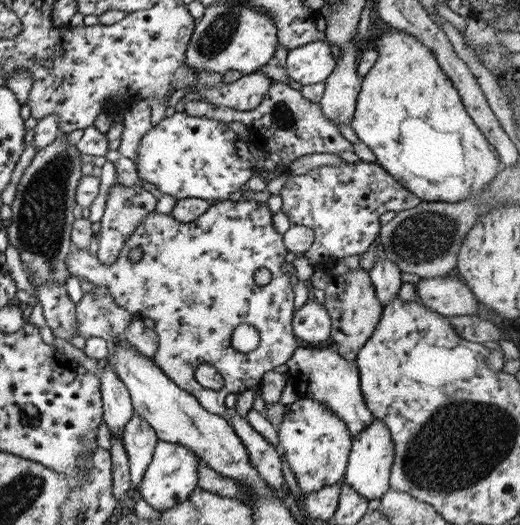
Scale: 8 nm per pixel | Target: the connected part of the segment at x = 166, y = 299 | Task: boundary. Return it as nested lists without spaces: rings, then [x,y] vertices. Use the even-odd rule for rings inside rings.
[[[238,196],[230,200],[224,200],[223,202],[215,202],[209,207],[209,209],[207,209],[207,212],[203,213],[203,215],[199,216],[195,221],[189,222],[177,221],[171,214],[165,215],[164,213],[157,213],[156,210],[153,210],[153,212],[147,214],[147,217],[144,217],[142,224],[138,225],[136,230],[127,238],[123,249],[120,251],[120,256],[116,259],[115,263],[112,263],[111,265],[103,265],[101,261],[96,257],[90,256],[88,252],[77,250],[74,247],[66,257],[67,271],[72,273],[73,276],[84,279],[84,281],[90,281],[95,286],[109,288],[111,295],[114,297],[114,303],[124,307],[130,314],[132,314],[133,319],[142,319],[144,317],[153,319],[155,322],[154,330],[159,341],[157,351],[152,357],[155,365],[161,369],[163,373],[166,373],[167,377],[175,382],[175,385],[178,385],[181,389],[190,393],[192,397],[195,397],[200,406],[206,411],[217,416],[224,416],[227,411],[224,402],[229,393],[240,394],[246,389],[259,386],[263,374],[266,371],[279,367],[279,365],[283,365],[283,363],[287,363],[287,361],[291,359],[292,353],[300,346],[297,342],[298,339],[292,330],[292,317],[294,314],[293,284],[290,282],[292,276],[288,276],[281,270],[283,263],[291,258],[291,254],[285,247],[283,235],[277,232],[275,226],[273,226],[273,215],[274,214],[269,210],[266,203],[254,200],[242,200]],[[135,247],[141,249],[141,259],[137,262],[131,262],[127,257],[129,257],[129,251],[135,249]],[[258,269],[269,269],[269,271],[271,271],[271,281],[266,285],[257,285],[257,283],[255,283],[253,277],[255,277],[255,273],[257,273]],[[242,323],[252,325],[257,328],[260,333],[260,342],[258,343],[258,346],[249,353],[241,353],[231,345],[231,336],[233,335],[234,329]],[[202,363],[213,365],[213,367],[215,367],[215,369],[217,369],[217,371],[223,376],[224,386],[221,389],[217,391],[214,391],[213,389],[209,390],[197,383],[194,373],[197,367]]]

